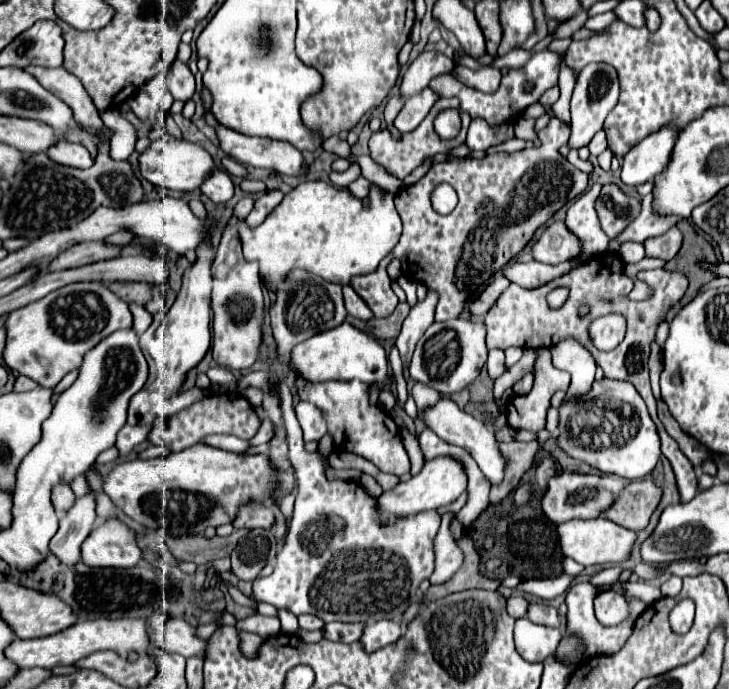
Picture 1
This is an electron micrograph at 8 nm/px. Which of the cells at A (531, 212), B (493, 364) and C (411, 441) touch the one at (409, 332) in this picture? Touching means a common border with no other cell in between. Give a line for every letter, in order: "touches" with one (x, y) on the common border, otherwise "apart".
A: touches (437, 301)
B: apart
C: apart

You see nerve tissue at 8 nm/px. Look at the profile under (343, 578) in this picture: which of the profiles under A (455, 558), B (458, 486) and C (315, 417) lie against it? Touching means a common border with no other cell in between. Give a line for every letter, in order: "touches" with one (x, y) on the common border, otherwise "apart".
A: touches (433, 548)
B: touches (400, 518)
C: touches (300, 425)

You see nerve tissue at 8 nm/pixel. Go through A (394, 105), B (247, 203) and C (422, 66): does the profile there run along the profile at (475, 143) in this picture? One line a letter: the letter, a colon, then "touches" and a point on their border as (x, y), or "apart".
A: apart
B: apart
C: apart

